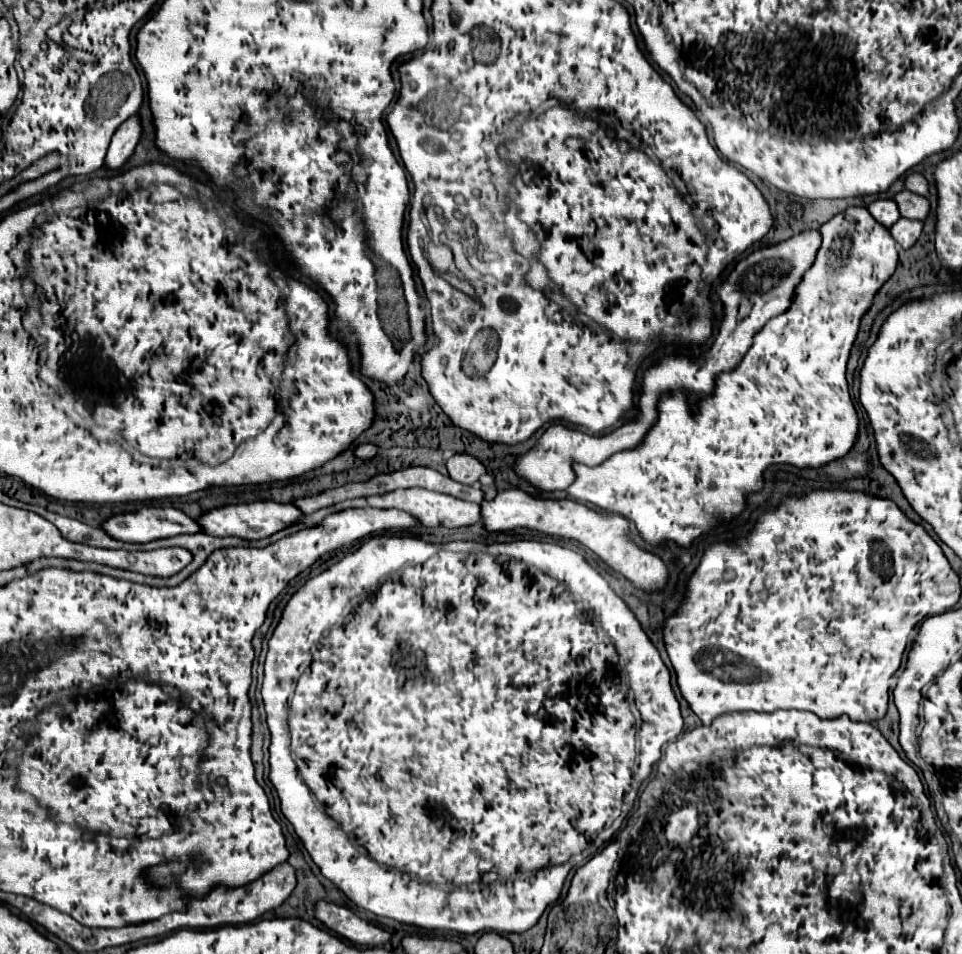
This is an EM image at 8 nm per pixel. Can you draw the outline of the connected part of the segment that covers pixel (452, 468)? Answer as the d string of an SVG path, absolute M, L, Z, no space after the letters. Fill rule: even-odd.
M453 455L447 461L447 471L457 483L473 485L481 479L481 475L485 475L485 465L473 455Z

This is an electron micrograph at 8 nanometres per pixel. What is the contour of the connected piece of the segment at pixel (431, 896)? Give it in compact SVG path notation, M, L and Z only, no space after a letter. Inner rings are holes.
M382 535L381 537L369 538L355 553L343 557L339 563L323 571L321 575L309 579L285 605L283 617L279 625L273 631L273 637L269 639L269 651L265 659L265 677L263 677L263 687L261 687L263 703L265 703L265 713L267 713L267 725L271 731L271 745L269 745L269 779L273 787L277 789L277 795L281 799L281 811L287 817L287 821L293 825L297 837L303 841L303 847L311 855L313 863L319 867L321 875L327 877L333 885L337 885L357 907L371 911L375 915L391 917L399 923L407 925L417 925L419 928L431 931L455 931L461 934L475 934L479 931L495 931L495 933L523 933L531 929L541 913L545 911L547 905L555 903L561 895L563 883L569 875L569 871L581 863L585 863L591 855L597 853L599 847L607 844L621 829L624 820L632 810L637 799L640 786L652 772L653 765L661 758L661 748L663 743L673 741L681 729L683 729L683 717L679 709L679 701L673 695L671 689L671 675L665 663L659 657L659 651L643 631L641 623L633 615L633 611L625 605L625 601L609 587L609 583L585 561L583 555L575 553L573 549L558 543L547 543L541 540L516 539L511 542L492 542L489 544L477 541L453 541L453 543L429 543L423 539L413 536ZM577 659L583 659L583 667L577 663ZM577 671L585 671L585 675ZM585 677L583 683L573 685L571 689L571 679ZM635 703L639 715L641 715L641 727L637 729L637 719L631 711L631 705Z

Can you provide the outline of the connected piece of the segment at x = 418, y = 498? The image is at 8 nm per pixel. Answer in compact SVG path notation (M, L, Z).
M397 489L385 495L375 495L375 497L361 497L361 499L351 499L351 501L343 501L343 505L347 509L351 507L375 507L375 509L399 509L409 513L411 517L415 517L419 521L419 525L423 527L465 527L465 525L473 525L481 519L481 507L477 503L471 501L461 501L455 499L451 495L443 495L443 493L435 493L435 491L427 491L427 489Z

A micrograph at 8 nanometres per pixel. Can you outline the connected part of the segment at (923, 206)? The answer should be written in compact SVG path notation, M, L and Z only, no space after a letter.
M901 191L893 197L899 205L899 211L901 211L901 217L909 217L909 219L927 219L929 215L929 201L921 195L915 195L915 193L909 193L909 191Z

